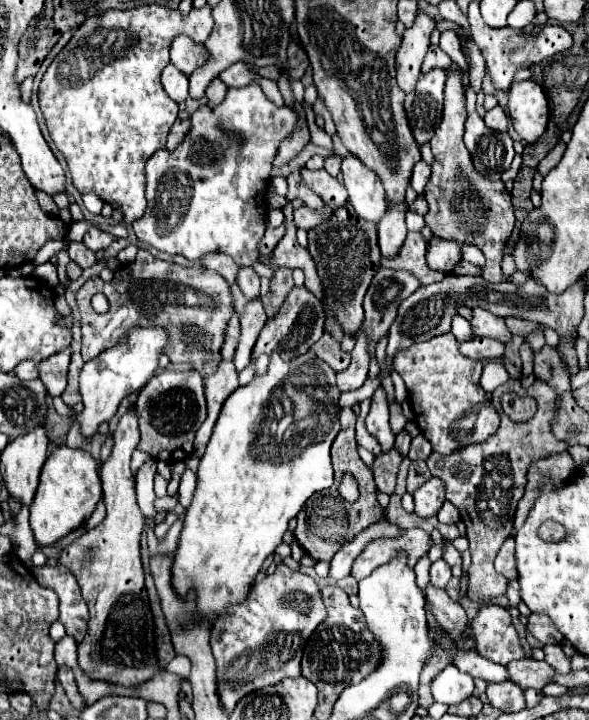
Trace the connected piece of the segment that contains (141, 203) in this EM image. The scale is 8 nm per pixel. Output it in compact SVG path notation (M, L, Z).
M143 5L127 11L105 11L99 17L91 17L75 31L71 41L61 49L61 53L53 59L43 75L39 87L39 105L51 139L67 161L75 189L81 195L93 193L105 203L117 203L125 225L131 225L135 219L139 219L147 207L145 163L157 149L165 147L167 133L177 119L177 103L169 99L159 81L161 71L169 65L171 41L179 33L185 33L193 41L205 43L211 29L211 5L191 9L189 15L163 5Z

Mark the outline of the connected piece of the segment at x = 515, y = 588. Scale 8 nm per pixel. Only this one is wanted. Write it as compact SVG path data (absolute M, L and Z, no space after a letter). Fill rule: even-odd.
M512 580L509 582L506 594L508 598L508 607L515 607L522 601L518 580Z

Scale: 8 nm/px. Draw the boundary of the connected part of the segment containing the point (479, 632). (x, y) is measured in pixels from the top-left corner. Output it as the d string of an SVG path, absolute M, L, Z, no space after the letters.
M485 605L471 625L477 651L485 659L506 666L515 659L525 657L507 609L497 605Z

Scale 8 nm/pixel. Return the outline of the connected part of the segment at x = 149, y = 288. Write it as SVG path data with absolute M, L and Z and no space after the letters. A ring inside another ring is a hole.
M139 249L137 259L127 265L119 265L111 281L103 281L101 277L87 279L77 291L77 307L81 313L83 361L95 359L101 351L113 347L129 327L161 325L171 337L169 347L165 347L165 355L171 363L191 363L193 369L207 377L215 373L221 363L223 331L233 313L233 297L229 297L229 285L219 273L199 265L181 267ZM95 293L103 293L107 297L109 313L101 315L91 307L91 297Z

